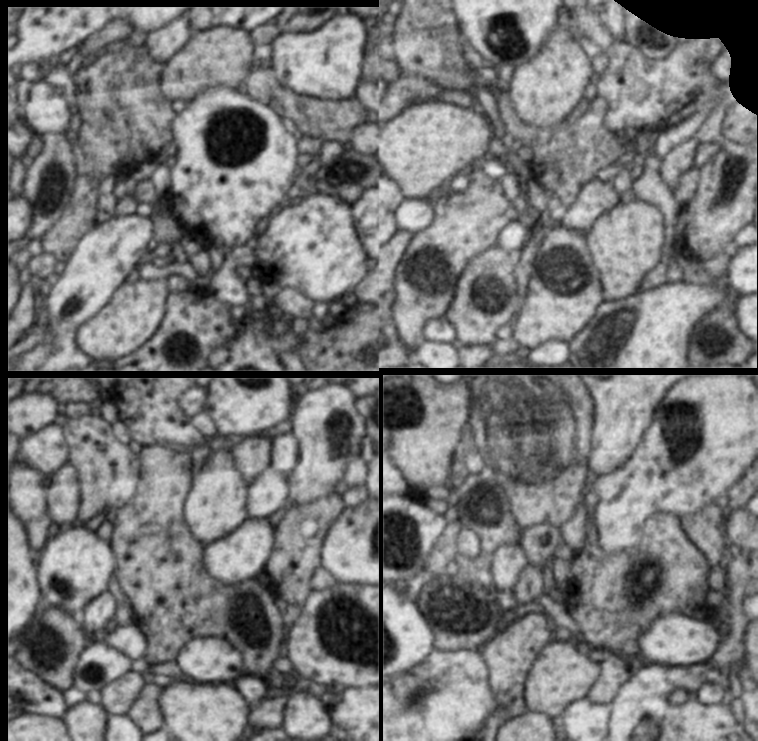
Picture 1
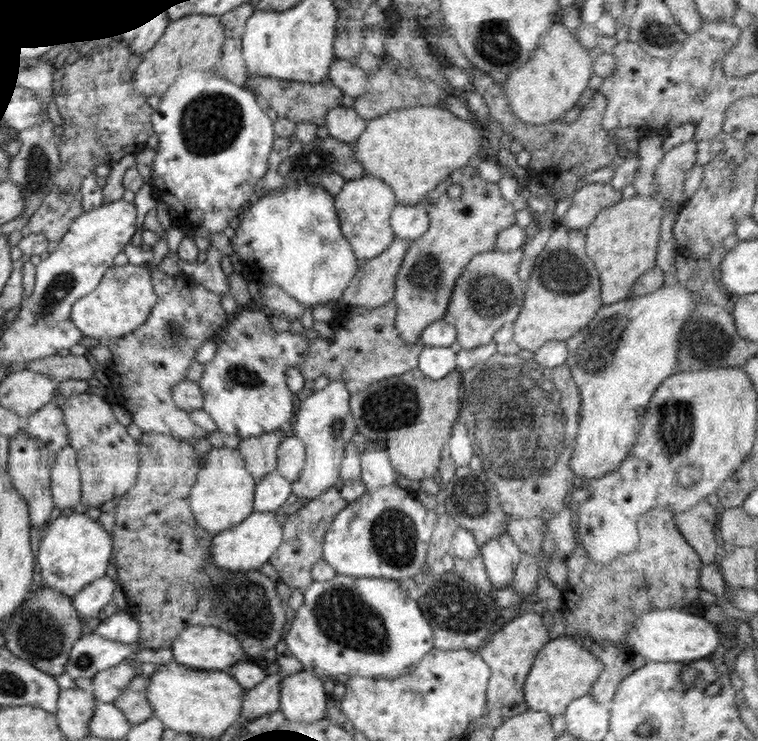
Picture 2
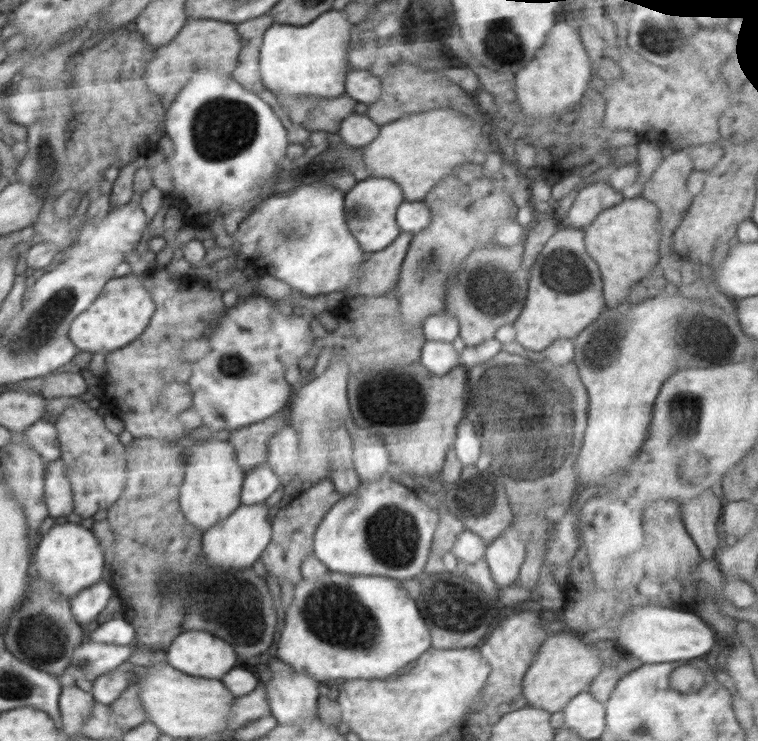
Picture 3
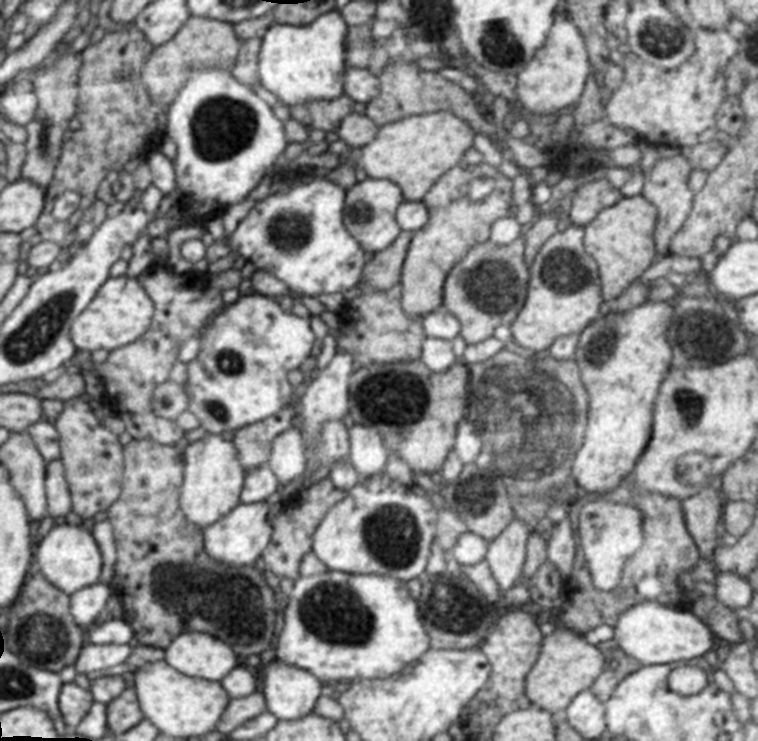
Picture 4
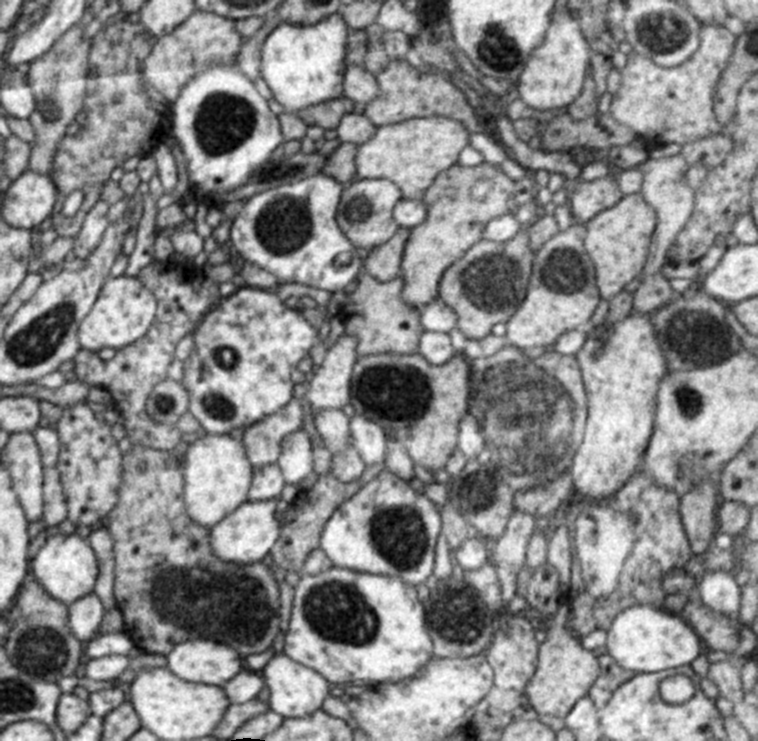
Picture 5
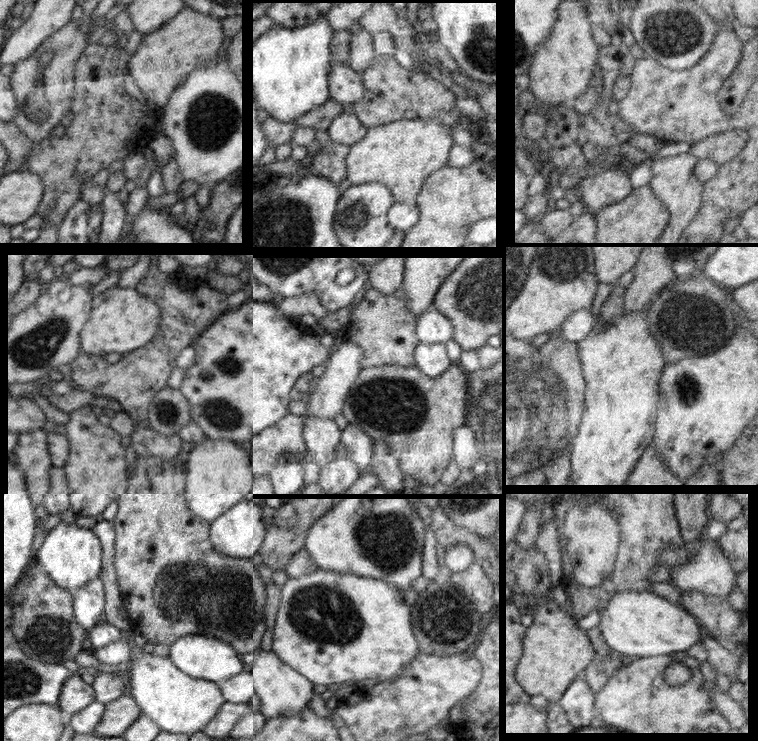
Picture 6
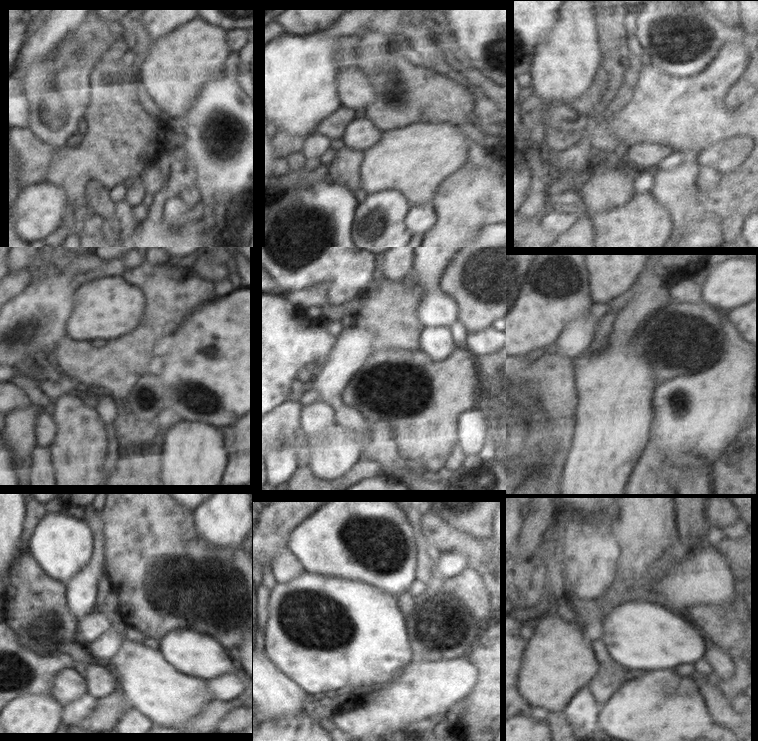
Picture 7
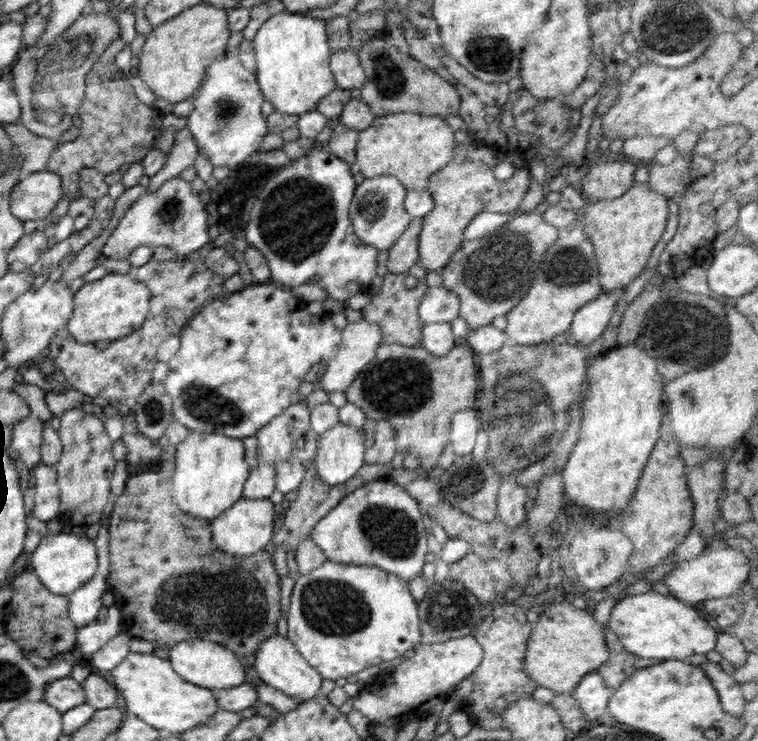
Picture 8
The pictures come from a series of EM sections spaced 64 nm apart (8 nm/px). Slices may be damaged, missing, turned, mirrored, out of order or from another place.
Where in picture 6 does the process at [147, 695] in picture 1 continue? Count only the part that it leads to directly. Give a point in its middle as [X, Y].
[119, 716]

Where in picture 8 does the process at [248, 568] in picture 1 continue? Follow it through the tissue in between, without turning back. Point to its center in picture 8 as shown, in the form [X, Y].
[249, 526]

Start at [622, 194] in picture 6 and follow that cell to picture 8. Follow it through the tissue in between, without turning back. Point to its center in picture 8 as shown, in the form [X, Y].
[612, 179]

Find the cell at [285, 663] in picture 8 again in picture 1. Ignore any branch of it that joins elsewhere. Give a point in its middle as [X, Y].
[306, 718]

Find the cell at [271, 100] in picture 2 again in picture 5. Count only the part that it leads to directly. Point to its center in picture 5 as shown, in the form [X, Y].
[328, 115]

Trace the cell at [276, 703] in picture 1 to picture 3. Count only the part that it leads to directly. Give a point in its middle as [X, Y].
[255, 705]

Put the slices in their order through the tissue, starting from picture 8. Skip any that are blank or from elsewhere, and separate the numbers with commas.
8, 7, 6, 5, 4, 3, 2, 1

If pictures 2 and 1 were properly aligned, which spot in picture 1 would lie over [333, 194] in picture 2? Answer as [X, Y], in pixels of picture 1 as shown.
[352, 201]

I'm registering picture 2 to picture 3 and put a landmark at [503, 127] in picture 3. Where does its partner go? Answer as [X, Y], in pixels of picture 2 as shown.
[497, 129]

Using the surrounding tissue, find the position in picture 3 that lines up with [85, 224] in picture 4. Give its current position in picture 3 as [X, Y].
[85, 224]

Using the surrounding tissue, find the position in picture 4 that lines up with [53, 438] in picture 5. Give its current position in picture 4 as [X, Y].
[53, 433]

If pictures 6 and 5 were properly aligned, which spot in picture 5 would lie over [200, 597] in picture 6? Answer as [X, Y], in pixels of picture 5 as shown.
[200, 601]

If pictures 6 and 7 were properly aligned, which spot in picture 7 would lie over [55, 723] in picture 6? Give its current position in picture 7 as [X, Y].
[50, 716]

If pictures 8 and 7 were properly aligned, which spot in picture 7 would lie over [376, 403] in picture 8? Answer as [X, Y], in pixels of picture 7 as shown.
[374, 403]

